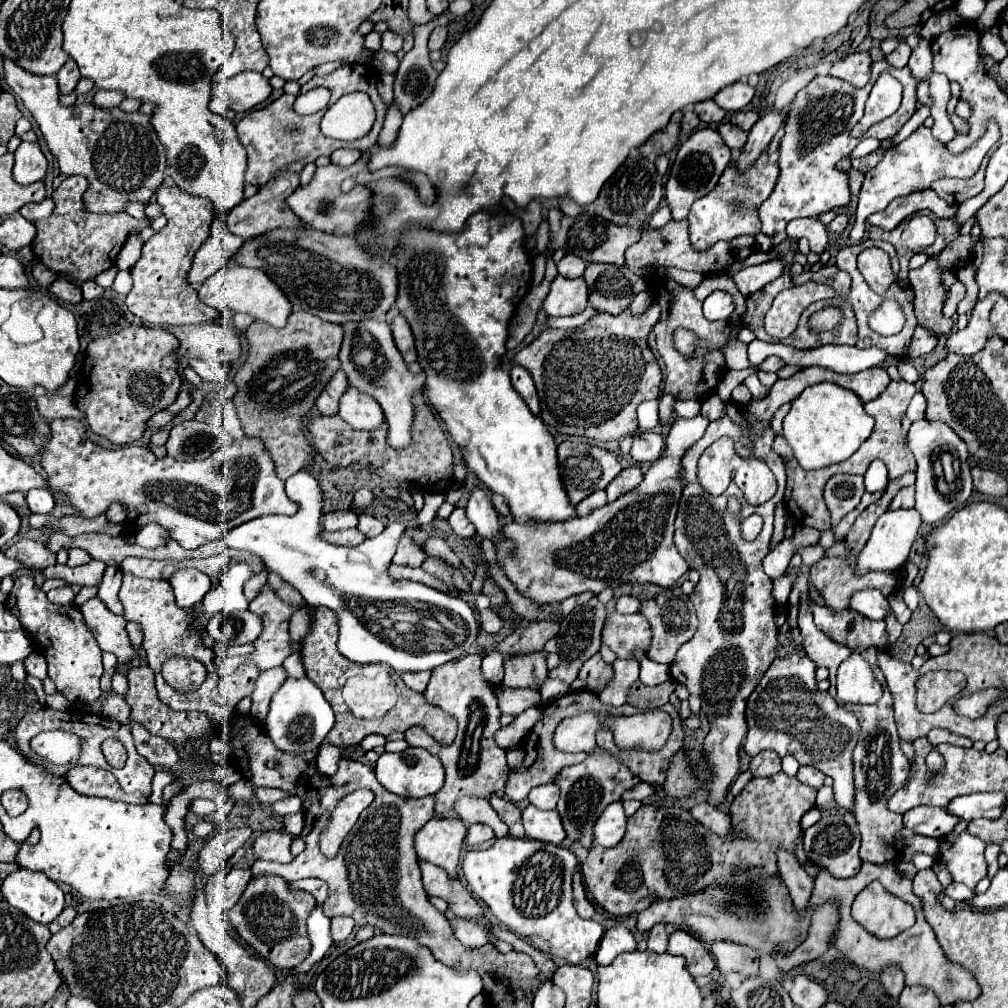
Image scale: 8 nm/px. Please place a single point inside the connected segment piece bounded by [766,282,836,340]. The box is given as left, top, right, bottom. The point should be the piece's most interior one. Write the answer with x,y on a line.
782,319

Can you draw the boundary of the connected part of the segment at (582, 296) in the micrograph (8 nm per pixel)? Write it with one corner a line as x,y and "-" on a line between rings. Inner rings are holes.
556,276
550,294
544,302
544,312
548,316
574,316
586,308
588,286
584,278
564,278

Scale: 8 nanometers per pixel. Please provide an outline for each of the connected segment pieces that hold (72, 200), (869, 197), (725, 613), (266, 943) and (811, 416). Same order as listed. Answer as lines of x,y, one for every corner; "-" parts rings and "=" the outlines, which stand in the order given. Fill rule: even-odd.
68,176
52,194
54,212
34,222
38,234
32,242
32,250
36,258
46,264
56,276
68,276
70,282
82,284
86,280
94,280
100,272
112,268
116,264
116,256
126,242
132,230
142,230
152,220
142,218
136,220
130,214
90,214
82,208
82,194
86,192
86,178
=
988,120
986,122
986,132
974,142
974,146
970,146
970,150
966,150
964,154
952,154
948,152
938,140
932,138
930,134
930,128
926,126
920,126
918,130
914,130
906,140
902,140
902,144
898,146
890,146
882,160
874,166
874,170
866,172
864,176
864,182
862,182
862,190
858,194
858,212
856,212
856,222
850,230
850,242
860,242
864,238
864,224
866,224
866,218
872,214
872,212
880,212
884,210
894,198
898,196
906,196
906,194
912,194
912,192
918,192
918,190
926,190
930,188
930,184
936,180
936,178
970,178
978,168
980,168
980,162
982,158
986,156
986,152
998,142
1000,138
1000,128
998,128
998,122
996,120
=
742,410
742,424
736,424
730,416
722,416
712,420
704,438
696,442
696,446
684,456
684,492
680,498
680,510
676,516
676,534
674,544
682,558
688,562
690,568
696,568
700,574
700,582
696,584
696,592
690,596
696,614
698,614
698,630
692,640
680,646
676,660
670,664
672,678
680,684
686,684
688,692
702,696
702,712
710,722
710,732
702,742
702,756
706,766
710,768
710,784
706,802
720,808
726,800
728,786
738,774
738,748
748,732
744,710
750,694
758,686
760,678
776,658
776,636
778,630
774,626
774,598
770,594
772,580
762,570
762,560
770,552
768,542
772,536
772,522
774,522
774,508
778,502
784,500
784,486
786,486
786,472
782,458
772,452
774,430
768,426
762,436
752,442
752,448
740,442
742,430
746,428
746,436
752,438
752,424
754,416
-
720,436
730,436
736,446
738,454
760,454
772,474
778,480
776,496
762,504
762,506
748,506
742,504
740,516
732,516
726,510
724,496
714,498
712,494
704,492
698,482
698,458
702,452
-
758,512
764,518
764,528
754,542
748,542
740,534
740,522
=
262,876
248,882
242,898
228,910
228,920
262,958
278,968
292,970
310,954
312,942
306,932
306,918
314,906
312,894
288,888
288,882
280,876
=
820,382
808,386
794,402
784,418
782,436
794,452
794,458
804,470
820,470
850,458
862,442
872,434
874,418
866,414
862,400
848,388

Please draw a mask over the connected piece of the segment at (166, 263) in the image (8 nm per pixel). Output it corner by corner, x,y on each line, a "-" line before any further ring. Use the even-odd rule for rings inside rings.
168,166
166,176
169,178
158,188
156,200
162,208
162,214
168,218
168,224
144,244
142,258
132,268
134,288
126,298
126,306
134,316
154,326
210,322
219,317
218,310
206,306
198,299
196,290
188,286
186,276
190,272
196,250
210,234
213,205
206,198
190,198
188,194
182,194
182,190
178,190
176,182
170,178

